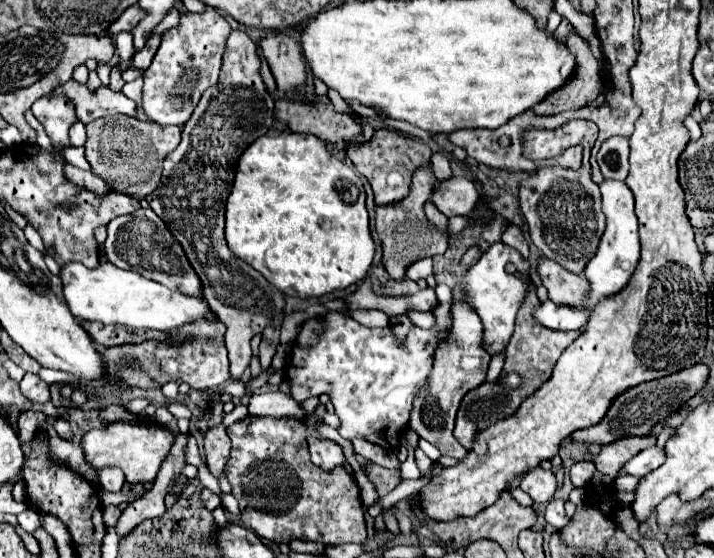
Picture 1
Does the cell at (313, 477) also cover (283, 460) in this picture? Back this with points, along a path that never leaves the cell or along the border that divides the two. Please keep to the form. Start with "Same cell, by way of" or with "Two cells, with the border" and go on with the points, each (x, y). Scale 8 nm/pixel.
Same cell, by way of (297, 469)

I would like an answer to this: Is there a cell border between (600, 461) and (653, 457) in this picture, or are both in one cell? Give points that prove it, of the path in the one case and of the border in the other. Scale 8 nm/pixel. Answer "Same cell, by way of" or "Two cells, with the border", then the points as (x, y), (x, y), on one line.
Two cells, with the border (620, 474), (621, 468), (631, 458), (634, 458), (639, 452), (656, 445)

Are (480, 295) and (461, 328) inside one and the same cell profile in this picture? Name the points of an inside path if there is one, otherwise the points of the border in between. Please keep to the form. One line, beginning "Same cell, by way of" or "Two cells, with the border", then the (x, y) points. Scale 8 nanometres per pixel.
Two cells, with the border (453, 302), (466, 299), (467, 302), (470, 302), (472, 309), (476, 310), (484, 326), (483, 348), (492, 357)

